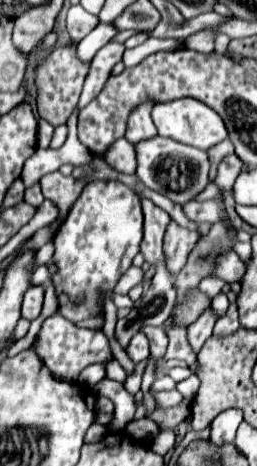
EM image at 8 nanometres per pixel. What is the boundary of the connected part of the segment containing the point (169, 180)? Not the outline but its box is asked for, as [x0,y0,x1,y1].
[135,137,209,205]

